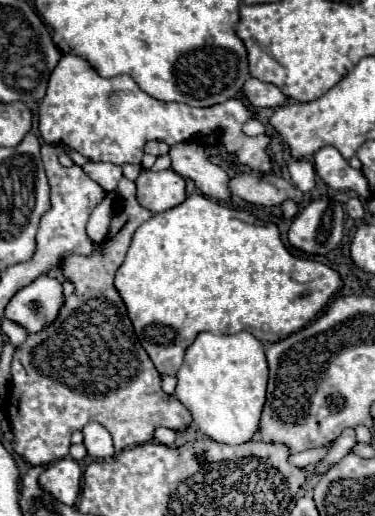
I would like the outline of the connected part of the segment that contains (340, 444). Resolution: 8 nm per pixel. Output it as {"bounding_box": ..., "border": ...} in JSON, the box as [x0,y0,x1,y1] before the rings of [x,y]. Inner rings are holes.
{"bounding_box":[317,428,355,472],"border":[[[347,428],[347,430],[343,430],[343,434],[333,442],[333,448],[331,448],[331,452],[319,462],[319,466],[317,466],[317,472],[325,472],[327,468],[331,468],[333,464],[337,464],[345,454],[349,454],[351,452],[351,448],[355,446],[355,430],[353,428]]]}

